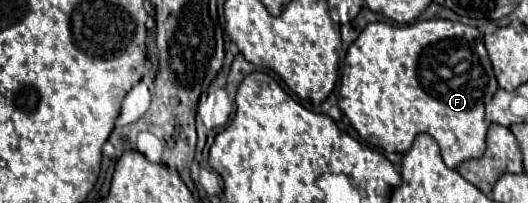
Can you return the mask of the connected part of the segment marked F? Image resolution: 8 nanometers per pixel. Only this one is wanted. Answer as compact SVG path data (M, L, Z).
M447 19L417 21L401 27L369 23L347 49L341 72L339 109L349 117L361 139L383 151L407 153L419 133L429 133L437 141L445 165L455 169L459 163L479 159L485 153L487 123L483 115L485 105L497 89L493 67L483 47L483 33L477 27Z

